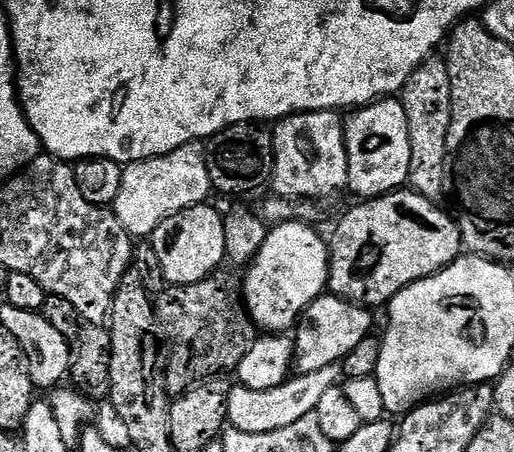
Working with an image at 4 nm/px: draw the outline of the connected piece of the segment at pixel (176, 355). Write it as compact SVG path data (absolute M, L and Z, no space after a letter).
M221 269L203 281L164 289L161 296L156 296L155 306L167 340L165 387L170 396L181 395L204 379L236 372L239 361L247 357L259 337L259 328L243 302L238 280L236 283Z

